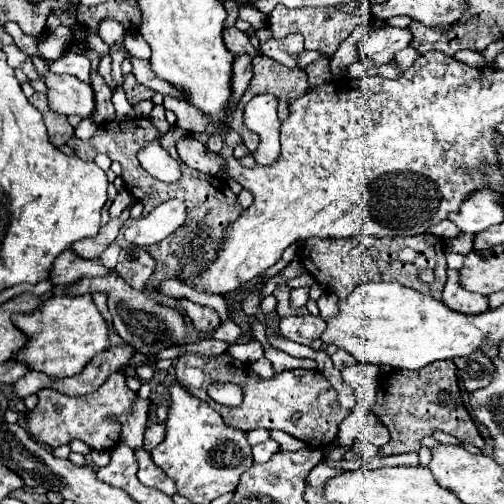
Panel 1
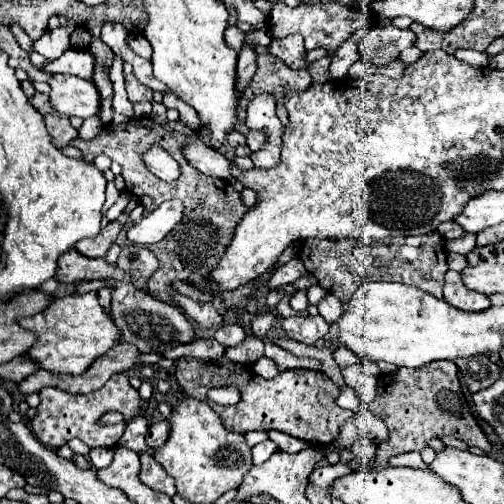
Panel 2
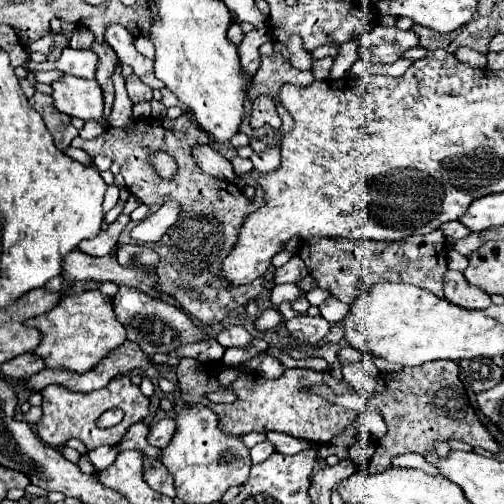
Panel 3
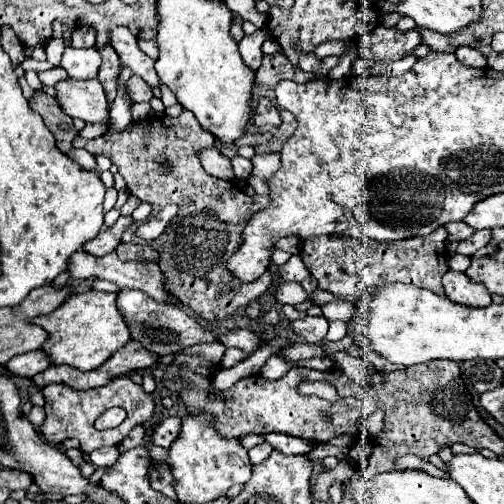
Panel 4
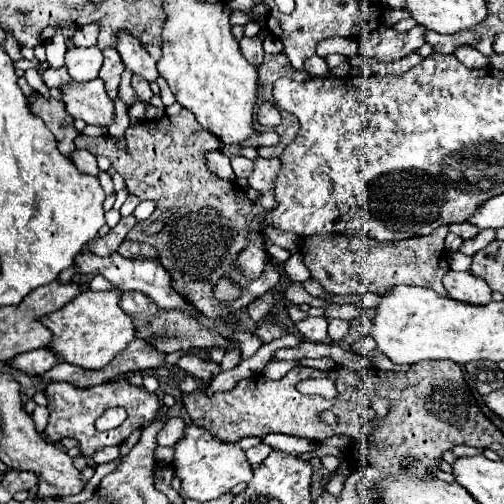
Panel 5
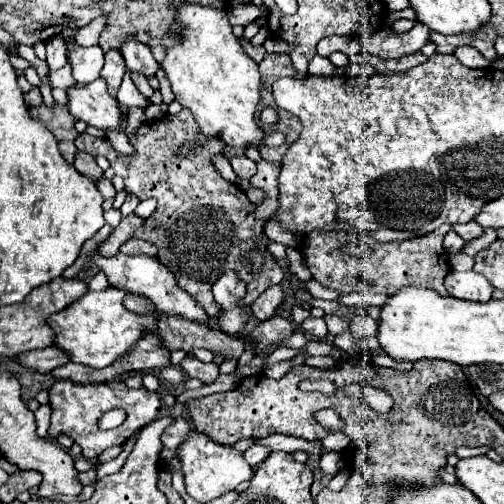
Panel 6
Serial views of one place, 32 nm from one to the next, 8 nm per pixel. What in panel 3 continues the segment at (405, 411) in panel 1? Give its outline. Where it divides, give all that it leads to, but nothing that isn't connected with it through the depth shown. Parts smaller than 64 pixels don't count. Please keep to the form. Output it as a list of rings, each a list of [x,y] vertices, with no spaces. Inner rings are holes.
[[[452,360],[428,362],[416,368],[402,368],[398,374],[380,374],[378,390],[370,402],[366,402],[368,410],[376,410],[384,414],[384,422],[388,426],[388,434],[378,442],[374,458],[370,462],[368,472],[380,472],[390,468],[390,460],[404,452],[426,452],[432,448],[434,440],[462,440],[470,446],[478,446],[490,452],[498,452],[498,442],[490,436],[490,432],[480,424],[474,414],[464,386],[458,378],[458,364]]]

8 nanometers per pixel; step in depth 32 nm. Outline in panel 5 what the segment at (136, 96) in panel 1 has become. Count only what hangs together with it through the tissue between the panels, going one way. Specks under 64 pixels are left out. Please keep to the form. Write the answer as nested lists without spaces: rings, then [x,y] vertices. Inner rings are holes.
[[[134,74],[134,76],[132,76],[132,88],[134,88],[138,100],[150,102],[150,98],[152,98],[152,90],[150,90],[150,84],[148,84],[144,78],[140,78],[140,76]]]

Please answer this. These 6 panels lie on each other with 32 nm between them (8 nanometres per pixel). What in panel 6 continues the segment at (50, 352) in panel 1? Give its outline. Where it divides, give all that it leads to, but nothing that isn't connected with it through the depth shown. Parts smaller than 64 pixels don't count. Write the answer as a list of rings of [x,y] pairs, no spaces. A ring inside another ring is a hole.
[[[106,288],[102,292],[88,290],[86,296],[74,300],[68,308],[52,314],[48,318],[48,326],[54,328],[56,340],[54,346],[64,350],[70,356],[70,362],[92,366],[92,368],[106,368],[108,364],[116,362],[122,354],[126,354],[136,340],[140,340],[142,332],[154,328],[156,314],[138,316],[128,312],[122,306],[126,292],[120,288]]]

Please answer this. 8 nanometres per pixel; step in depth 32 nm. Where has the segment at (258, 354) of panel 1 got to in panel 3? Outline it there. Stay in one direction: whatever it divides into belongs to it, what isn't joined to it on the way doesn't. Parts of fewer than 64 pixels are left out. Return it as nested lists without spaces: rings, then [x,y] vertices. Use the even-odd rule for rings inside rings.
[[[256,342],[250,344],[248,348],[226,348],[222,362],[230,364],[230,366],[238,366],[238,364],[252,360],[256,354],[260,354],[260,346],[256,346]]]

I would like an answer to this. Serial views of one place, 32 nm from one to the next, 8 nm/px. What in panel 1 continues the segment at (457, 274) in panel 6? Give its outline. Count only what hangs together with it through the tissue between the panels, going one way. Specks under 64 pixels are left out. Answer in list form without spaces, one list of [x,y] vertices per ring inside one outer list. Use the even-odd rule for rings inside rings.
[[[448,269],[446,274],[448,274],[448,282],[446,282],[444,292],[442,292],[442,302],[448,308],[452,308],[454,312],[460,312],[460,314],[480,314],[480,312],[488,310],[486,296],[468,292],[458,284],[457,270]]]

